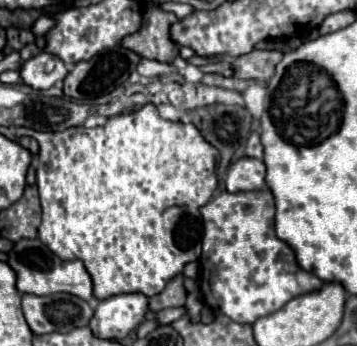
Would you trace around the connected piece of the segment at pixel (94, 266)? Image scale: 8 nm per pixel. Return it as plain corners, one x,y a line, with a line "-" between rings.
143,105
137,111
123,113
117,117
109,117
105,127
95,127
95,129
85,129
85,127
71,127
65,131
27,131
25,135
31,135
39,141
39,155
37,155
37,189
41,193
41,209
43,209
43,221
39,225
39,239
63,261
73,261
79,259
83,261
85,269
89,271
93,279
93,297
95,299
107,299
113,295
121,293
141,293
145,297
155,297
159,295
165,285
183,273
183,267
187,263
193,263
201,257
201,237
203,237
203,219
199,213
199,207
203,205
203,193
205,193
205,183
203,179
207,175
215,175
215,165
219,159
219,151
205,141
205,137
199,133
199,129
189,123
173,123
167,121
159,115
155,105

